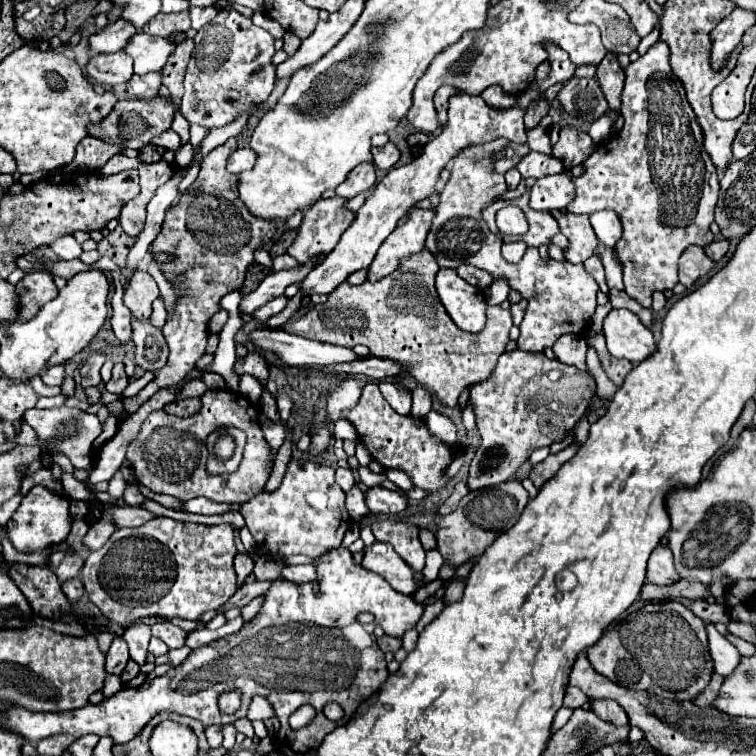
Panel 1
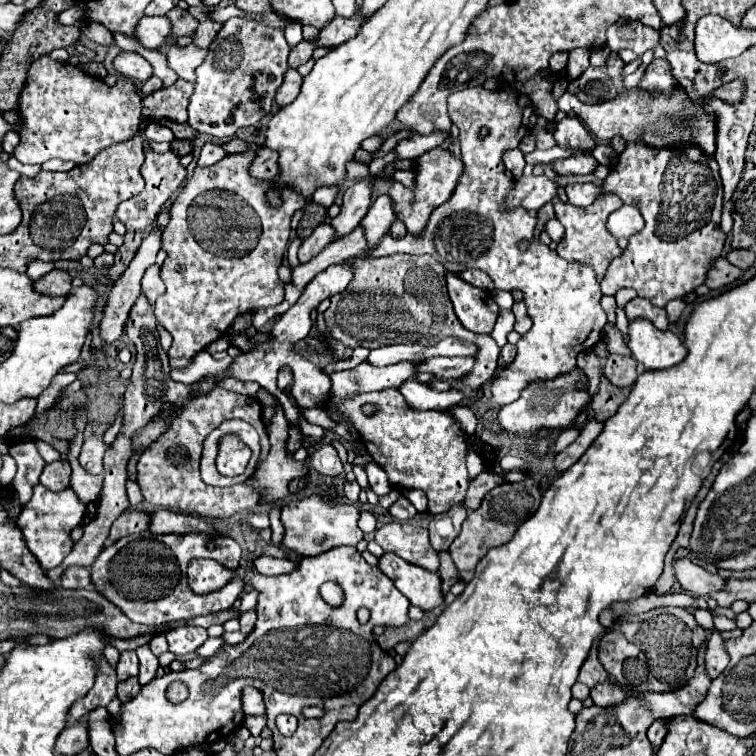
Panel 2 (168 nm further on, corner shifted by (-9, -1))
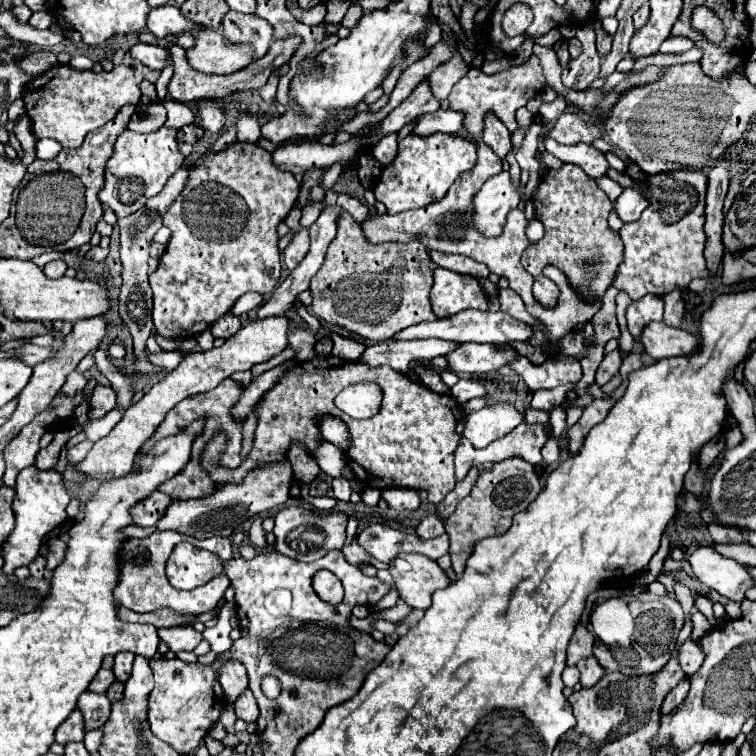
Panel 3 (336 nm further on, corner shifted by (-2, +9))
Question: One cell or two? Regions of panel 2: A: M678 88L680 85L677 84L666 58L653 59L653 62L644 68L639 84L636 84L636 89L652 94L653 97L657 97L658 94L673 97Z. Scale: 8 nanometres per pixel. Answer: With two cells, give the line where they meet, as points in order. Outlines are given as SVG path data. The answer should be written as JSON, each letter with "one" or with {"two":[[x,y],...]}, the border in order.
{"A":"one"}

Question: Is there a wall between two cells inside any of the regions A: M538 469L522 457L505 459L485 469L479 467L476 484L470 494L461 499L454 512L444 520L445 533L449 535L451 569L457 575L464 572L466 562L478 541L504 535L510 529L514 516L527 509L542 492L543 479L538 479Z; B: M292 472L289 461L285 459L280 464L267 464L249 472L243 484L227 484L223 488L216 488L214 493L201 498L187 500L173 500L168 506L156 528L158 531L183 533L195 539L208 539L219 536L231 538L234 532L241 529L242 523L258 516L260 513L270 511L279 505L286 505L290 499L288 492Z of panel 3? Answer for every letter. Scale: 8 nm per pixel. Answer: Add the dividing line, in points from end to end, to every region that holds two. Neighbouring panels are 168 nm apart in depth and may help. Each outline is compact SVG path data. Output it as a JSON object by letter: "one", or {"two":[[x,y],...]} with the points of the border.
{"A":"one","B":"one"}

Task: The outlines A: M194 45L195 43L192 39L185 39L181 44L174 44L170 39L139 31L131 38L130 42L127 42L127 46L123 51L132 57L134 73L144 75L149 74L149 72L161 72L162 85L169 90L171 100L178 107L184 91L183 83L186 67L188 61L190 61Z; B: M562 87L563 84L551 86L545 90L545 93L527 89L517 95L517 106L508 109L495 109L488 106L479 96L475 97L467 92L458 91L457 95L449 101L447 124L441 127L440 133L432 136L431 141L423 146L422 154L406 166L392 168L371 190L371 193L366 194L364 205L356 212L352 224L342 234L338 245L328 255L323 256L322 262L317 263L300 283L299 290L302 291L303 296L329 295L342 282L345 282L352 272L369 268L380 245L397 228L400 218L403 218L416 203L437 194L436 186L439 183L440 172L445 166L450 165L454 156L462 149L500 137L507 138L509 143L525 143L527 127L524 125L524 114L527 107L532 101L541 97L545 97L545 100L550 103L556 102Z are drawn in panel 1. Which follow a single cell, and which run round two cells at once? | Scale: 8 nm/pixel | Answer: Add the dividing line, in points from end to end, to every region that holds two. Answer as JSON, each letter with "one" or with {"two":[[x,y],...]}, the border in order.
{"A":{"two":[[177,44],[165,61],[161,71]]},"B":"one"}

